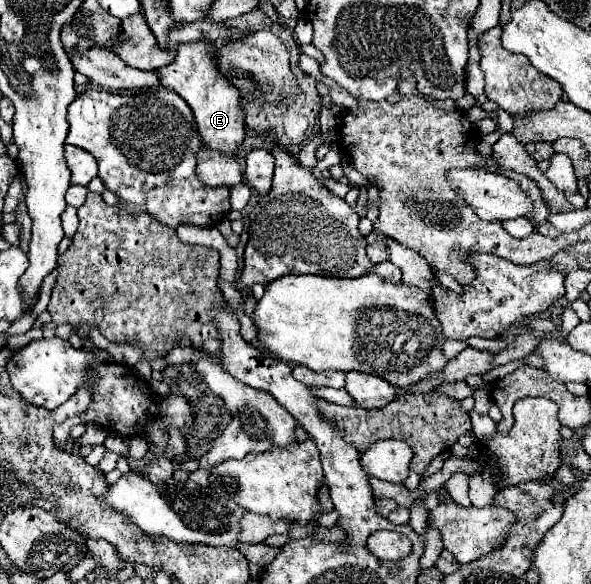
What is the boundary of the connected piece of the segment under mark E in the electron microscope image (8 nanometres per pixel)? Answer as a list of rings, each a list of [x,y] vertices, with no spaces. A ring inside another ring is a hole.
[[[207,40],[179,44],[173,64],[159,70],[161,84],[177,92],[193,110],[197,130],[201,132],[201,142],[207,150],[217,150],[227,156],[235,156],[245,140],[245,116],[241,108],[241,96],[217,70],[215,64],[215,44]]]

